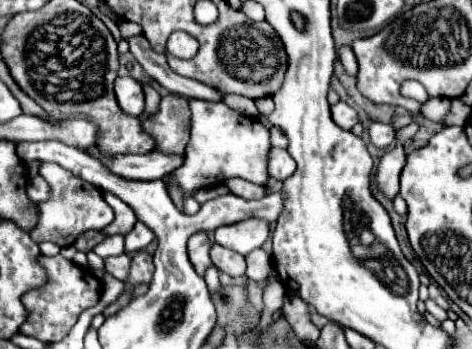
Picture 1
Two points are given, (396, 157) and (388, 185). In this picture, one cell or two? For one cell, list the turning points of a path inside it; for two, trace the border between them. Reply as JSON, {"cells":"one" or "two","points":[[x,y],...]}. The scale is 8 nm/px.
{"cells":"one","points":[[392,171]]}

